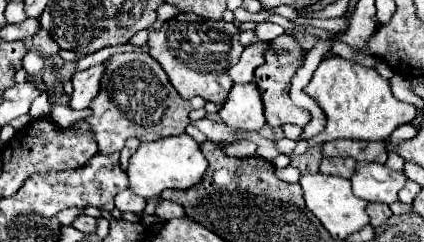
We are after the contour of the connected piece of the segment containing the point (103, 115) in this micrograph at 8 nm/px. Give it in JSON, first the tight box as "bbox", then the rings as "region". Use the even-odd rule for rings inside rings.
{"bbox":[85,52,205,154],"region":[[[137,52],[115,54],[107,60],[105,76],[101,80],[101,90],[99,90],[97,98],[91,102],[93,114],[85,122],[93,126],[93,134],[97,138],[99,152],[113,154],[113,152],[121,152],[125,140],[131,136],[135,136],[137,140],[143,140],[143,142],[151,142],[151,140],[159,140],[165,136],[183,134],[189,124],[189,112],[195,108],[201,108],[203,104],[205,102],[201,98],[189,98],[189,100],[181,98],[177,94],[177,90],[171,86],[171,82],[167,80],[165,70],[149,54],[137,54]]]}

